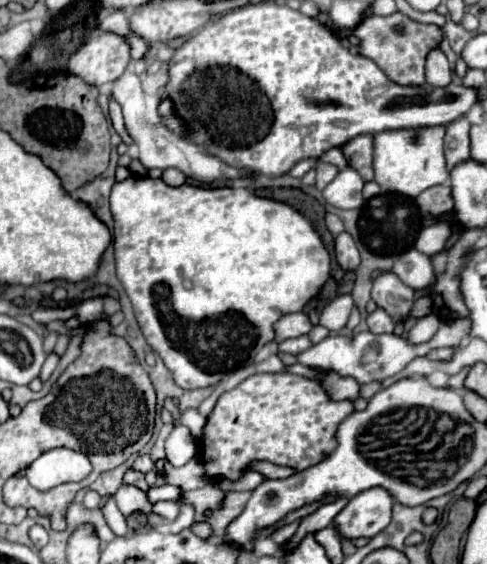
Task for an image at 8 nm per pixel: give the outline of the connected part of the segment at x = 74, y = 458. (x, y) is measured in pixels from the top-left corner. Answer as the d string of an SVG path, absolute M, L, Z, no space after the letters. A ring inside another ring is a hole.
M52 449L42 459L36 459L26 467L26 479L39 491L48 491L62 483L78 482L92 471L92 465L81 451L72 449Z

